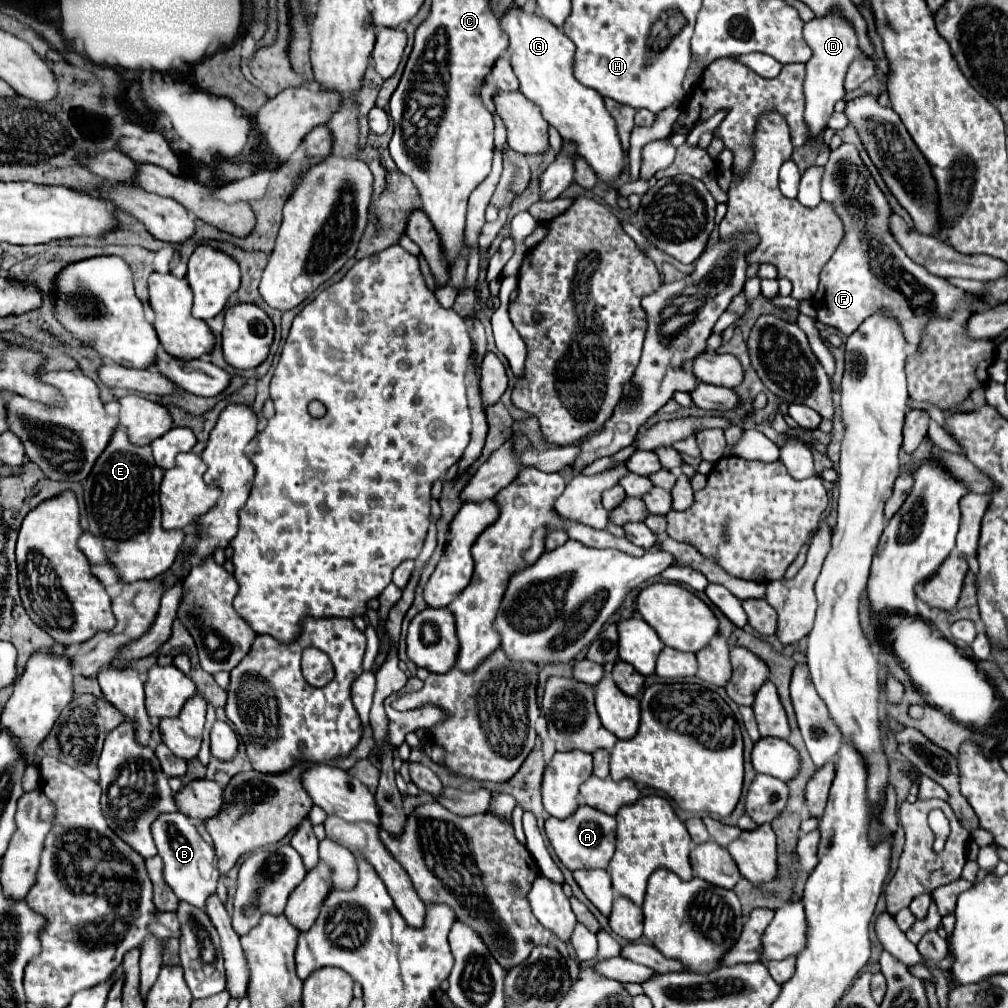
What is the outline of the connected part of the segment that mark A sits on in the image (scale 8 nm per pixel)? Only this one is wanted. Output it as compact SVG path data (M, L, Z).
M580 806L576 814L566 820L548 818L546 820L546 836L550 846L554 848L556 856L568 870L578 868L608 868L610 858L614 856L616 848L616 818L604 814L590 806Z

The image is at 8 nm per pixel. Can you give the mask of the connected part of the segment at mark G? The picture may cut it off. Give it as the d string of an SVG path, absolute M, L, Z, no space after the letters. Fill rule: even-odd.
M516 4L502 12L500 26L510 42L506 52L510 54L512 70L520 82L520 92L542 110L546 122L554 126L564 140L574 140L578 144L578 154L594 168L600 182L614 180L624 166L624 152L616 134L616 122L608 114L602 96L594 88L576 80L576 46L552 22L526 12Z

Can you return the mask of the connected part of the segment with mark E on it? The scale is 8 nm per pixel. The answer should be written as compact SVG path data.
M118 426L110 444L84 480L84 504L90 522L88 530L104 542L110 562L124 582L154 578L166 572L184 544L184 530L162 528L158 500L162 474L162 468L158 468L152 458L152 448L132 444L126 428Z

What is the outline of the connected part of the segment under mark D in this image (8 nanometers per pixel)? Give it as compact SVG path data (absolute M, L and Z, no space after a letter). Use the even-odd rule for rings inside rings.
M832 8L826 16L812 18L804 24L804 40L812 48L812 58L806 62L806 82L804 82L804 94L806 94L806 122L812 128L810 142L816 142L820 148L820 142L816 140L818 132L826 128L826 122L830 114L834 112L834 104L844 98L844 74L846 68L854 60L866 60L868 56L858 46L858 34L854 30L854 24L838 8Z

